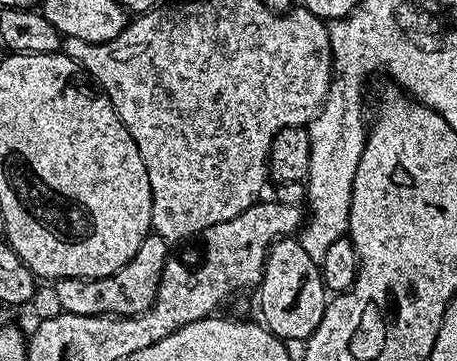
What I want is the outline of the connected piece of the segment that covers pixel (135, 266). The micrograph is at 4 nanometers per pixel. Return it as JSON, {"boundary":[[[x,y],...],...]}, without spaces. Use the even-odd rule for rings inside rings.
{"boundary":[[[153,234],[146,236],[144,242],[140,242],[140,250],[136,250],[134,257],[129,260],[116,274],[96,278],[95,280],[85,280],[84,278],[64,278],[63,280],[53,281],[56,294],[60,297],[60,306],[63,312],[72,314],[84,314],[85,316],[135,316],[144,310],[148,310],[154,304],[158,296],[158,287],[162,271],[168,259],[168,242],[163,236]]]}

